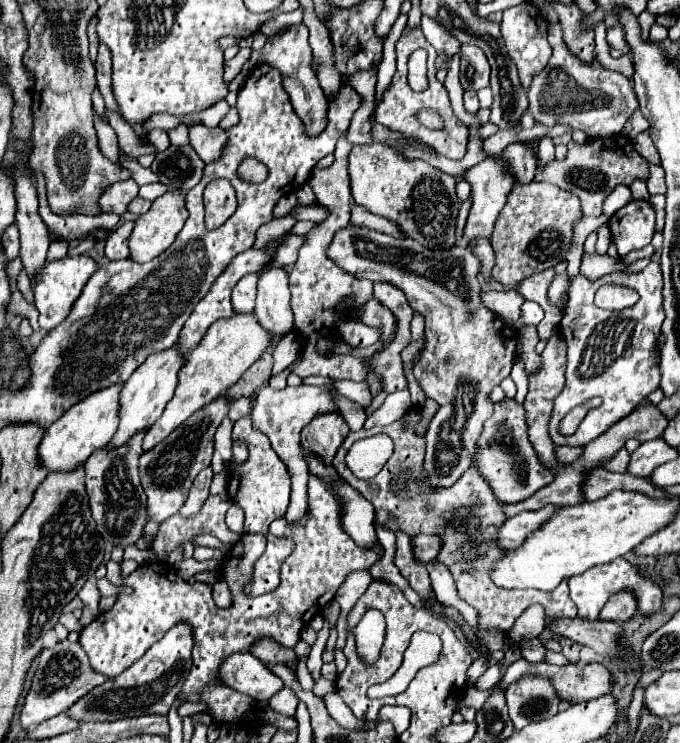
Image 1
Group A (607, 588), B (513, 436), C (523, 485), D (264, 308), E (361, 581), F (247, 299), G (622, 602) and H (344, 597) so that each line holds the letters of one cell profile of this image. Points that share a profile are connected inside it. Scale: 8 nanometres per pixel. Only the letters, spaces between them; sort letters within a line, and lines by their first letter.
A
B C
D
E H
F
G

